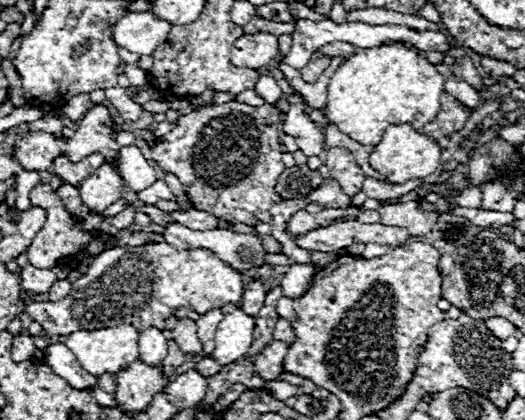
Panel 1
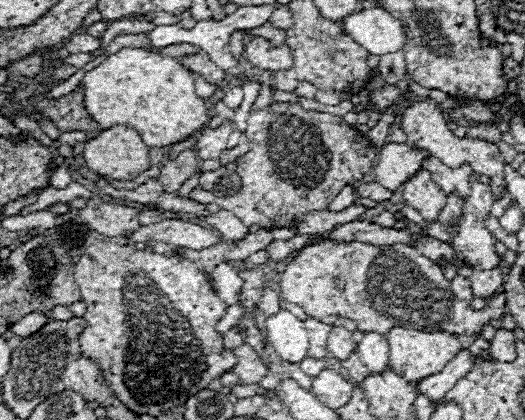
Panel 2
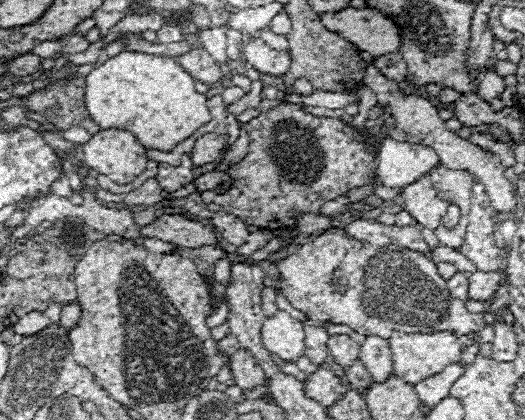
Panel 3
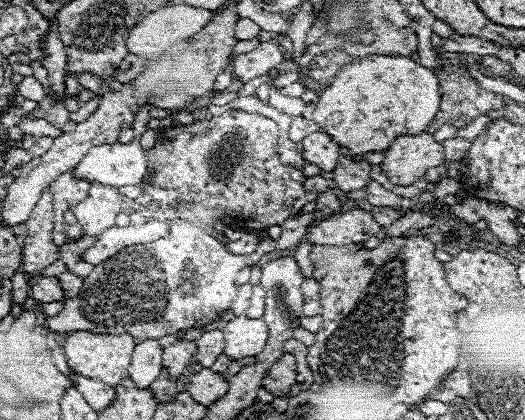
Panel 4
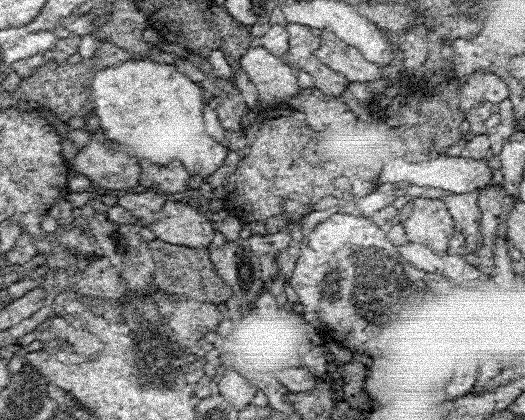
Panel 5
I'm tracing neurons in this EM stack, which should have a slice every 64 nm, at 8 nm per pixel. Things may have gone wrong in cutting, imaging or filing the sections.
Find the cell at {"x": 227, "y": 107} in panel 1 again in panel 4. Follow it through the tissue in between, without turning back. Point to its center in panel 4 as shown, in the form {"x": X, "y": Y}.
{"x": 231, "y": 164}

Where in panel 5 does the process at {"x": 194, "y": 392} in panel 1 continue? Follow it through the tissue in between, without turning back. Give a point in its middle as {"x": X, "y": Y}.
{"x": 295, "y": 379}

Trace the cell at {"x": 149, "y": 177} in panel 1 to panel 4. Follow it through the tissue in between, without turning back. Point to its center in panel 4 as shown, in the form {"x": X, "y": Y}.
{"x": 120, "y": 165}

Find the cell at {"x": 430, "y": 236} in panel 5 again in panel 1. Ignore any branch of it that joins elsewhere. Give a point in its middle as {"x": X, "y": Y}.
{"x": 104, "y": 187}

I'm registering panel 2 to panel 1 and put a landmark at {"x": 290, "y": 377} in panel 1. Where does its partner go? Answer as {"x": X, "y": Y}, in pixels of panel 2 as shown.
{"x": 234, "y": 377}

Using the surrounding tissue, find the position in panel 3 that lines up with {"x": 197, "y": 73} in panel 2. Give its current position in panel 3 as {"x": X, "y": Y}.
{"x": 197, "y": 73}

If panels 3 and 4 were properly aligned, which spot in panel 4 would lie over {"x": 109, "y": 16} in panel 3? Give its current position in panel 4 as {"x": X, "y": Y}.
{"x": 415, "y": 16}

